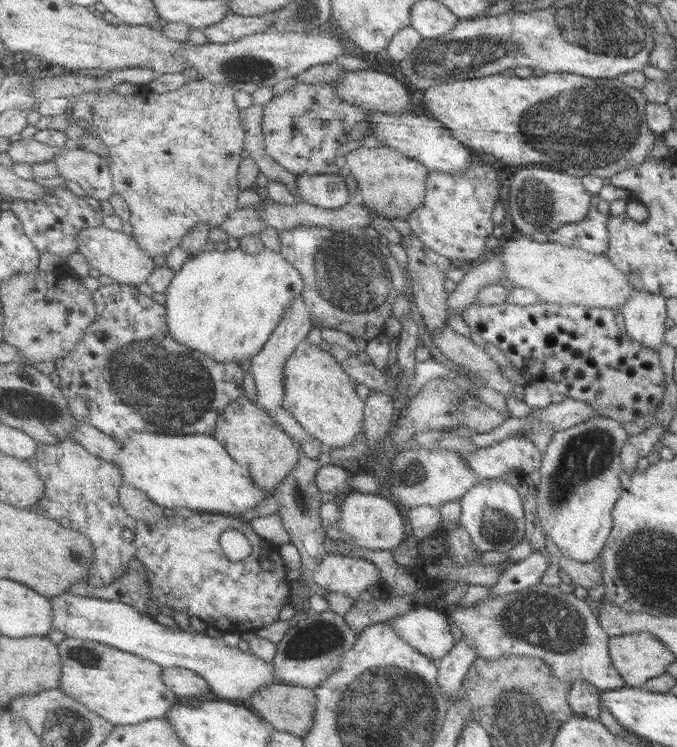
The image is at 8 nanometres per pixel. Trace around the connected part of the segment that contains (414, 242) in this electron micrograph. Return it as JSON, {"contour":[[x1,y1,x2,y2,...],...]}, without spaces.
{"contour":[[403,236,400,243,406,248,410,258,408,268,413,282,416,311,422,316,430,332,444,329,447,327,449,317,449,294,445,293,445,280,447,280,447,270,457,263,429,248,419,237]]}

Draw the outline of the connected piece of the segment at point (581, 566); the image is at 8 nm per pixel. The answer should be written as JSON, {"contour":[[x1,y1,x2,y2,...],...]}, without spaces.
{"contour":[[567,557,555,558,556,567,558,570,563,570,567,573,572,581,572,586,581,586,589,589,599,585,602,582,603,570,600,561,577,562]]}

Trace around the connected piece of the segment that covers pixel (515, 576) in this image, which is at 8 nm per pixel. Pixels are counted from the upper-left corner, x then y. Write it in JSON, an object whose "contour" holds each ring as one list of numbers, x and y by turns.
{"contour":[[537,551,524,560,510,564,498,584,492,587,490,597,519,592,541,583,550,566,549,558,543,551]]}

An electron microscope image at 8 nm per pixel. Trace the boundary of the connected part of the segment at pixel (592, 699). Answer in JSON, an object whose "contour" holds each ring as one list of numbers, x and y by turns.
{"contour":[[576,680,570,686,566,699,575,716,598,720,600,713,600,691,588,682]]}

